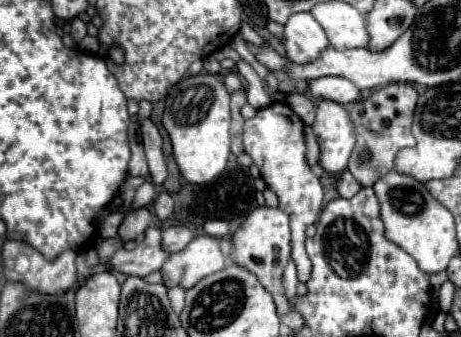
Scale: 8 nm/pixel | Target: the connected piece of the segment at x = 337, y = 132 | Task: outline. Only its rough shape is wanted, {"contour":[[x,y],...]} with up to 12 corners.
{"contour":[[321,101],[313,133],[319,165],[329,175],[347,169],[355,145],[345,107]]}

